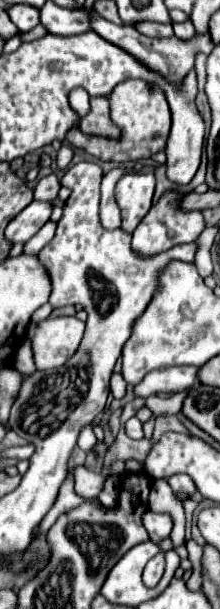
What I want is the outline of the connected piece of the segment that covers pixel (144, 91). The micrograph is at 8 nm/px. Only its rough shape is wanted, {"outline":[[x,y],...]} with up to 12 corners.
{"outline":[[143,79],[109,95],[121,139],[73,128],[71,145],[119,163],[165,149],[165,91]]}

